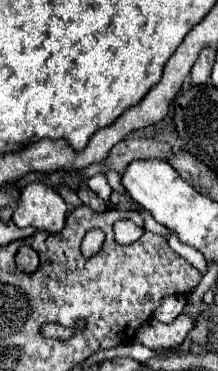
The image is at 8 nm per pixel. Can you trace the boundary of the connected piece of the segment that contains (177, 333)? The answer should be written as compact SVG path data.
M182 314L170 324L150 318L136 334L136 340L146 348L176 348L192 330L192 318Z

